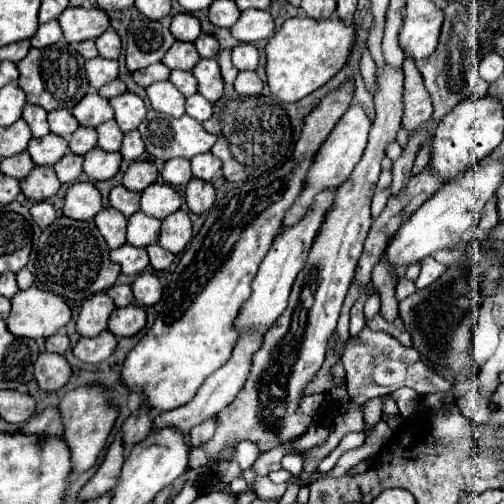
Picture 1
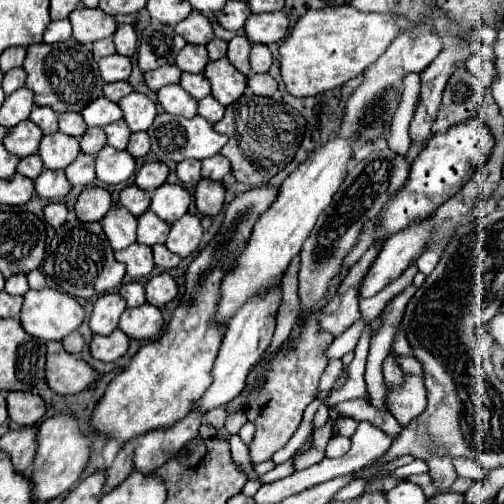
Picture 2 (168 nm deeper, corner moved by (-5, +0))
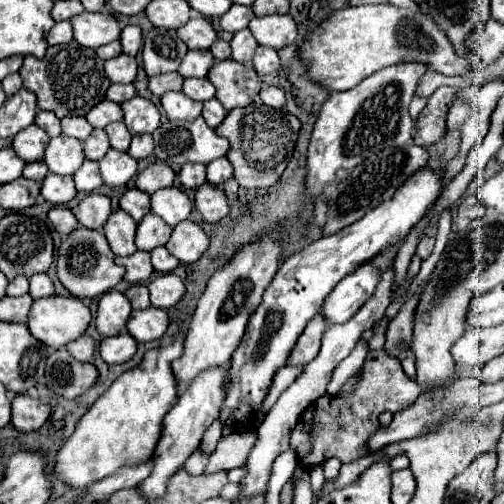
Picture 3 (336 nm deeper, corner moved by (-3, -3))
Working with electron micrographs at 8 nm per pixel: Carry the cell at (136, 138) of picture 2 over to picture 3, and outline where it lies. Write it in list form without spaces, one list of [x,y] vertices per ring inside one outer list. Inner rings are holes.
[[[134,135],[128,155],[134,159],[144,159],[154,151],[154,143],[152,143],[152,135]]]

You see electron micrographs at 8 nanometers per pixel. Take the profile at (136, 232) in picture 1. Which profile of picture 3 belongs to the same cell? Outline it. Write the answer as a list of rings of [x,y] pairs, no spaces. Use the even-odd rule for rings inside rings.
[[[146,213],[144,219],[138,223],[136,245],[140,245],[138,249],[142,251],[152,251],[160,245],[166,245],[166,241],[170,239],[170,233],[172,233],[170,225],[166,225],[158,215]]]

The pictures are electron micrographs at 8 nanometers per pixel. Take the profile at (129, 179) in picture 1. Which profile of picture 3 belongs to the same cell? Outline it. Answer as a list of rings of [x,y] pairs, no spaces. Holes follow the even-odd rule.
[[[154,163],[154,165],[148,165],[142,173],[138,173],[136,177],[136,187],[148,195],[156,193],[158,189],[164,189],[164,187],[170,187],[174,181],[174,171],[168,167],[168,165],[162,165],[162,163]]]

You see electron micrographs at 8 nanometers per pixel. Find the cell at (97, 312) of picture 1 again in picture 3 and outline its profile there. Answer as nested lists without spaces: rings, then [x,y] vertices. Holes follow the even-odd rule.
[[[108,291],[102,295],[96,311],[96,329],[102,337],[112,337],[124,331],[126,319],[132,307],[120,291]]]

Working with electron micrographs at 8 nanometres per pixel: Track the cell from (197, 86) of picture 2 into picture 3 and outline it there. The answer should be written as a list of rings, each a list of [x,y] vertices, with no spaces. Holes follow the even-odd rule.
[[[204,77],[204,79],[184,79],[182,91],[194,99],[194,101],[208,101],[214,97],[214,85]]]

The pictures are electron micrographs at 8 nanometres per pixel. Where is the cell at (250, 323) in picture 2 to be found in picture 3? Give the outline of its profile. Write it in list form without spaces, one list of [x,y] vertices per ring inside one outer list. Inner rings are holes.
[[[220,365],[220,369],[212,369],[212,373],[200,373],[200,377],[192,381],[192,385],[178,397],[176,405],[164,417],[162,435],[154,449],[154,469],[150,477],[140,483],[140,491],[144,493],[144,497],[162,497],[168,477],[174,475],[176,469],[180,469],[184,461],[192,455],[192,451],[200,445],[204,431],[216,419],[216,413],[220,413],[220,401],[224,401],[224,389],[220,389],[220,385],[224,385],[224,369],[228,369],[228,365]]]

